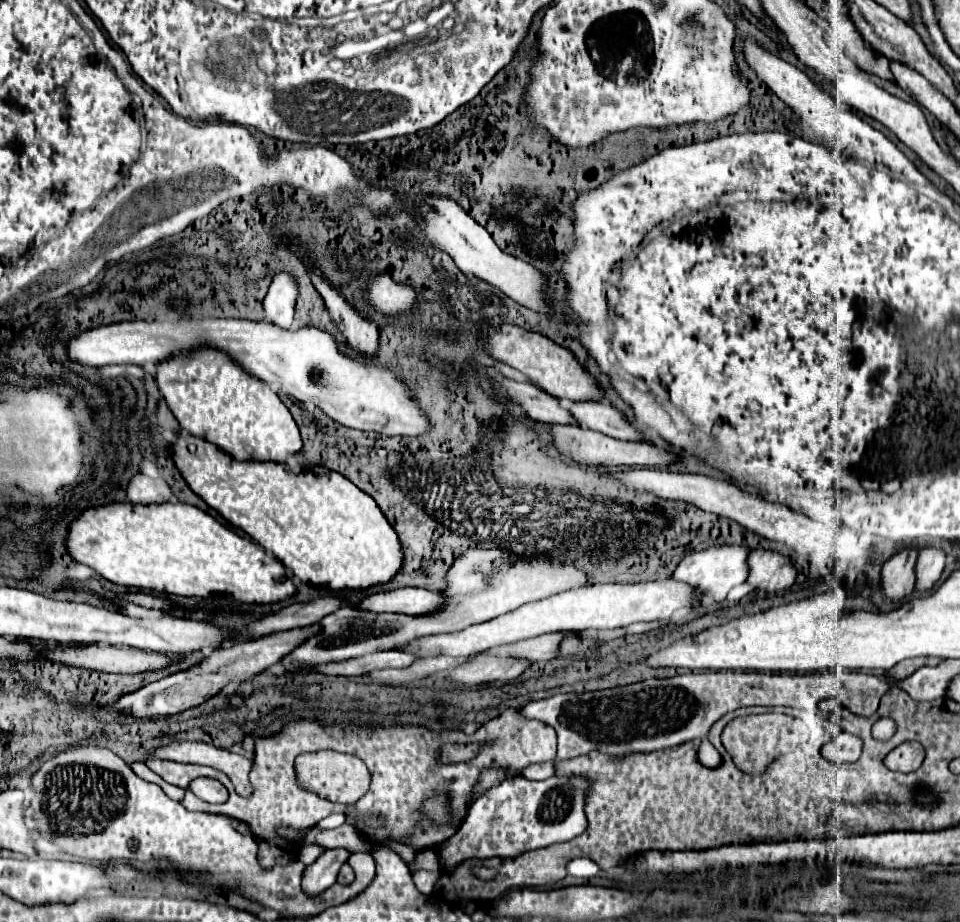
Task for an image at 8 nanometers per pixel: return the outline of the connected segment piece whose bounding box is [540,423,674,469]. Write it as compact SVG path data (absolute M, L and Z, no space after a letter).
M540 423L542 427L548 429L548 433L552 435L552 443L556 447L558 453L566 455L568 459L580 463L580 465L588 465L588 467L608 467L608 469L620 469L620 465L626 467L646 467L646 465L666 465L674 461L674 455L652 447L648 443L638 443L638 441L618 441L612 439L608 435L596 433L596 431L588 431L584 427L578 425L548 425L548 423Z

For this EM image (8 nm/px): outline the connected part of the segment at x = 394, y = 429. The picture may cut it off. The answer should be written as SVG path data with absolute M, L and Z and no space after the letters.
M164 319L164 321L122 321L112 325L94 327L90 331L80 333L78 337L70 339L68 353L72 359L76 359L82 365L92 365L97 368L100 376L121 376L130 382L135 382L135 368L139 368L140 374L145 377L143 368L138 365L154 363L160 365L162 361L198 351L202 347L212 347L222 353L226 353L230 359L234 359L246 373L252 377L266 381L266 383L280 383L294 401L300 403L314 403L320 407L328 417L334 421L362 429L362 431L378 431L388 435L420 435L428 431L428 419L424 417L424 411L416 401L410 399L408 387L386 367L380 367L374 361L358 361L348 355L342 355L338 349L338 343L332 335L320 331L320 329L298 329L298 331L284 331L276 325L268 325L264 321L246 321L246 319Z

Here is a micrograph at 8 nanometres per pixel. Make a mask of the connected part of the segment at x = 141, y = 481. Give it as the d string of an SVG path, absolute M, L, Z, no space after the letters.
M142 473L132 477L128 485L128 499L136 505L160 505L160 503L176 503L176 495L162 479L150 479Z

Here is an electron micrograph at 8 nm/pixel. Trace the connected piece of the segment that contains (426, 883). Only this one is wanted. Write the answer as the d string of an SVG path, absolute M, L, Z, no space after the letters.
M414 869L412 871L412 875L414 875L414 883L416 883L416 889L420 891L420 893L424 893L424 895L430 895L432 891L434 891L434 887L436 887L436 883L438 883L438 879L440 879L440 871L424 871L424 869Z

